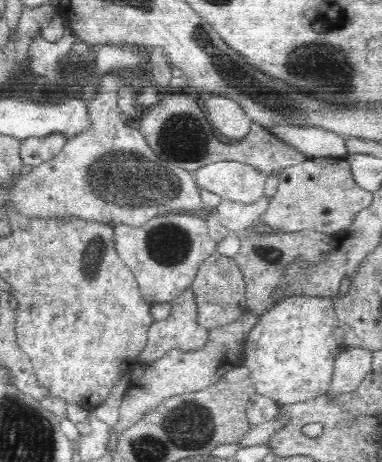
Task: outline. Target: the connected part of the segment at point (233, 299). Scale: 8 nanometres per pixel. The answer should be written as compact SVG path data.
M217 251L211 253L201 263L191 288L194 290L196 317L201 328L209 330L220 327L240 319L240 316L248 311L243 275L232 257L226 257Z

